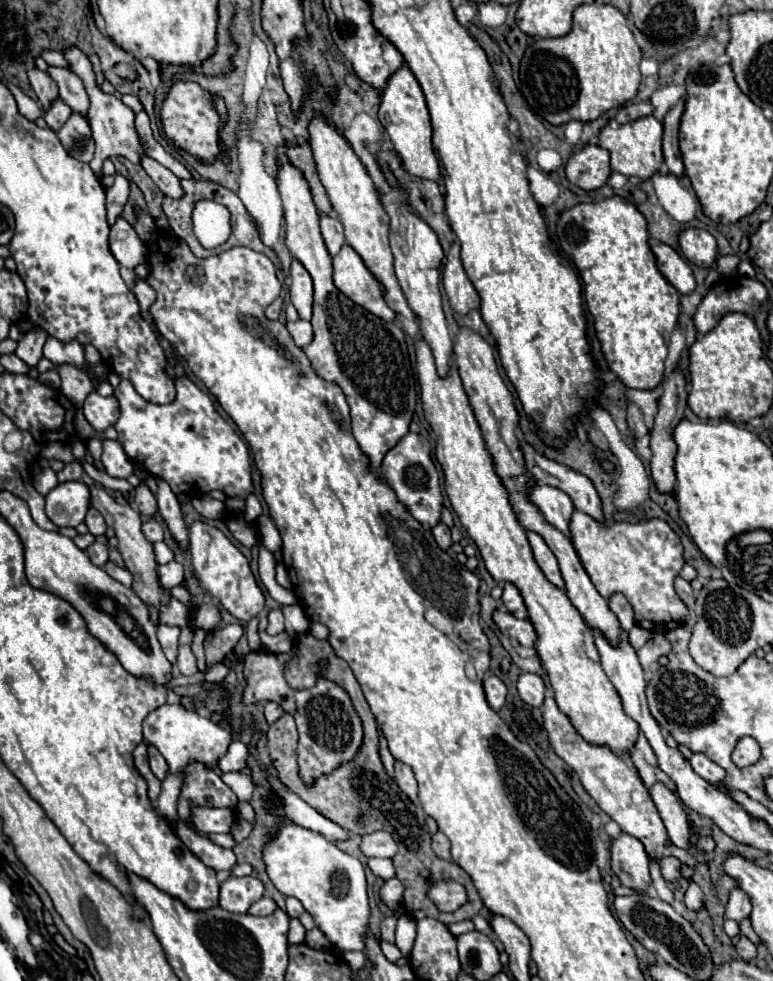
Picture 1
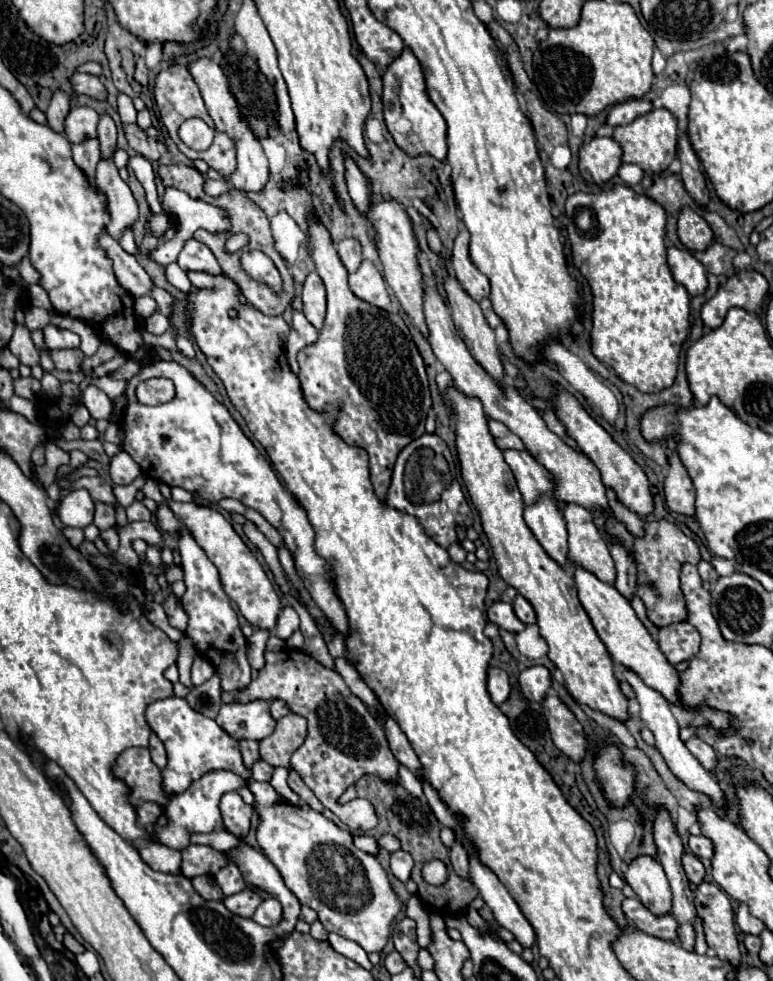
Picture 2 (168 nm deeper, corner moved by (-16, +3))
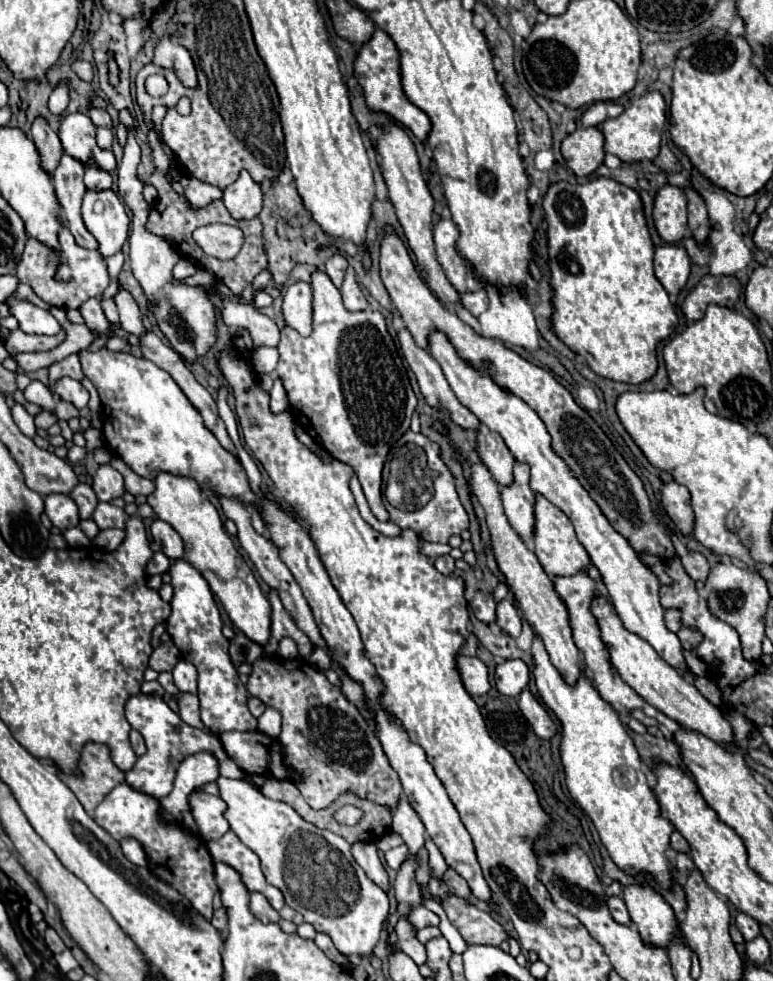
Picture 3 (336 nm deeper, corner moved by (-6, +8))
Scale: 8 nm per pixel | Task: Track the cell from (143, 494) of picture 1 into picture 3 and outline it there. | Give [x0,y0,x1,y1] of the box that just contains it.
[150,520,184,560]

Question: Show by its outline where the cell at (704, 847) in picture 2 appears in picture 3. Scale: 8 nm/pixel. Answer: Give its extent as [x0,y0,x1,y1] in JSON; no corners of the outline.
[670,832,690,854]

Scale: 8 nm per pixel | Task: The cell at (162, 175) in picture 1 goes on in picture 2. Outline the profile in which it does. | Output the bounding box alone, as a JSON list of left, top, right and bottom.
[122,123,160,161]

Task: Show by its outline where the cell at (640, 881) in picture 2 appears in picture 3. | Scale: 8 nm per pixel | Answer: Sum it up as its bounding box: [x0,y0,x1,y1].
[624,884,678,948]

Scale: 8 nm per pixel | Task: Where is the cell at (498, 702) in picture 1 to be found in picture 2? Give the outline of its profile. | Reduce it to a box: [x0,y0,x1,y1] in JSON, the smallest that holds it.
[488,667,510,705]

